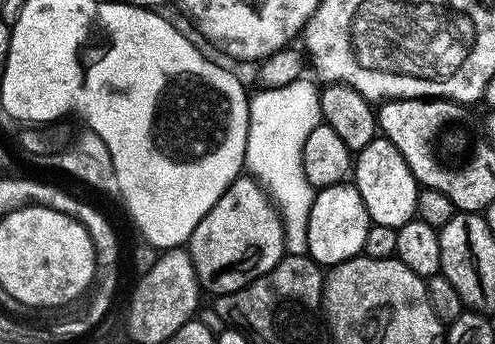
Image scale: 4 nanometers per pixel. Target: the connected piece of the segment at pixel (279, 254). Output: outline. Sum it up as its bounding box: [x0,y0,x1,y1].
[187,176,285,294]

